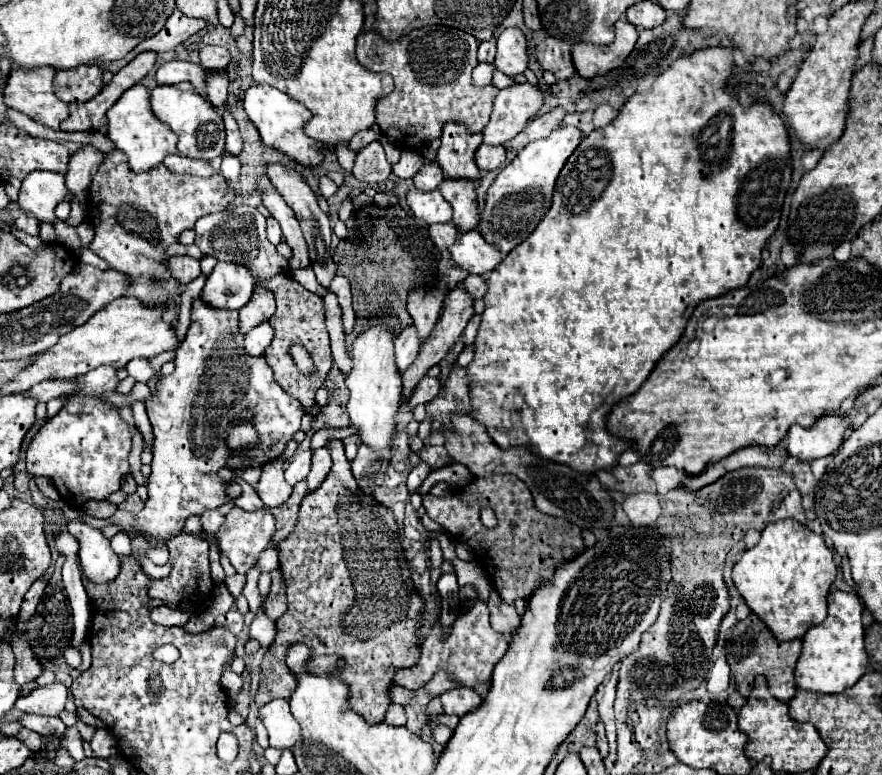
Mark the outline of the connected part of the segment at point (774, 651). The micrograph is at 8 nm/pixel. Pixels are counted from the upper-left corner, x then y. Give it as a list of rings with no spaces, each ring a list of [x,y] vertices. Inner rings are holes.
[[[750,613],[744,621],[738,621],[738,625],[734,627],[732,637],[726,645],[726,659],[728,659],[728,665],[736,679],[736,687],[740,689],[740,695],[748,697],[752,691],[754,677],[764,675],[768,679],[772,695],[776,699],[788,703],[794,697],[794,693],[798,691],[796,681],[794,681],[794,669],[796,669],[796,661],[800,657],[800,649],[802,649],[800,639],[778,641],[772,635],[772,631],[766,627],[766,623],[758,619],[756,613]]]

